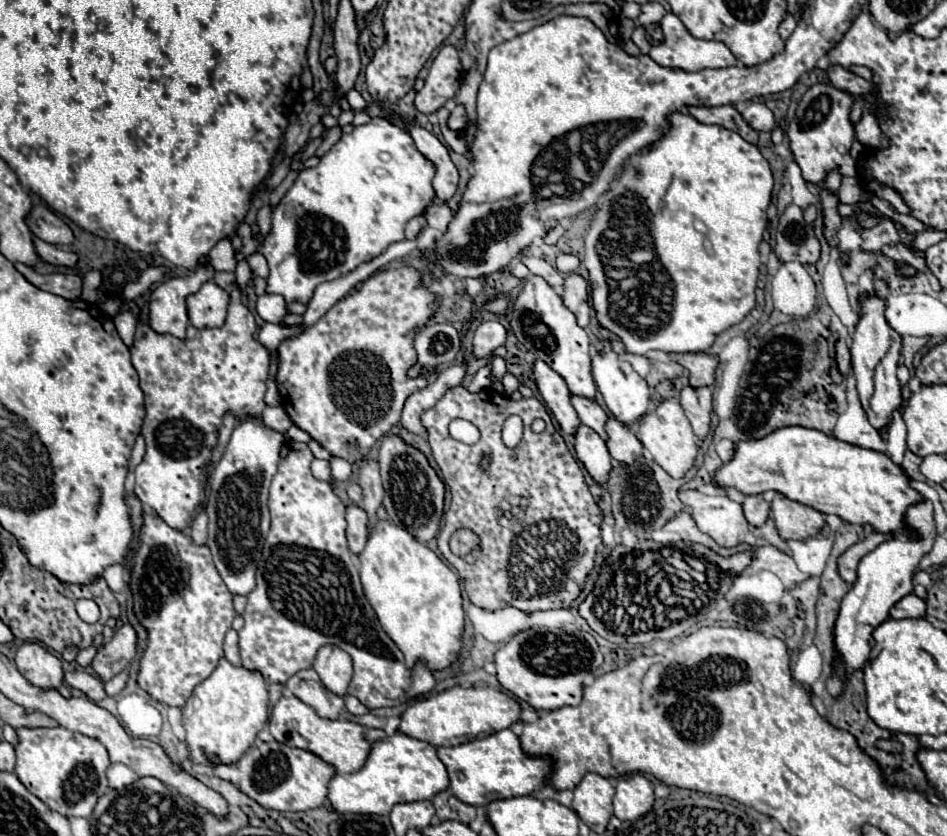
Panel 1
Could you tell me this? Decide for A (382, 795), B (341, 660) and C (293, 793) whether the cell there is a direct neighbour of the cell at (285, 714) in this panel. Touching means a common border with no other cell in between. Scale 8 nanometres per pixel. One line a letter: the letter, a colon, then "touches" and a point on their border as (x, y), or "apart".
A: touches (361, 767)
B: apart
C: touches (311, 752)

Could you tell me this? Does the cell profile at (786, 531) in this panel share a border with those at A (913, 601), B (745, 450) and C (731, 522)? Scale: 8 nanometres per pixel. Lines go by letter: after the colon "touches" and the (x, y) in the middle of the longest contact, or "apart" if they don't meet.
A: apart
B: touches (801, 503)
C: apart

